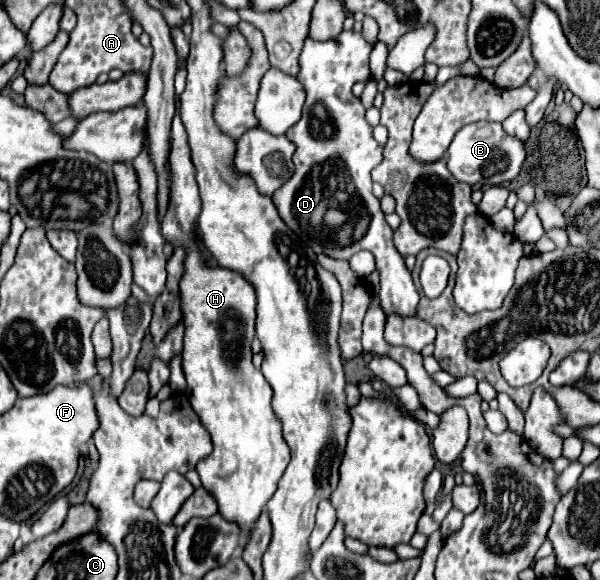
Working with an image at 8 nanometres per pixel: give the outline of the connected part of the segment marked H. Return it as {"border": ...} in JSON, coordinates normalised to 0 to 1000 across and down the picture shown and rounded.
{"border":[[[297,197],[287,210],[283,269],[287,334],[270,379],[270,407],[313,431],[307,452],[310,469],[300,483],[303,545],[310,559],[303,634],[313,659],[317,697],[347,738],[357,766],[353,783],[327,803],[327,814],[333,817],[337,838],[363,866],[363,883],[400,907],[407,941],[423,914],[427,893],[433,893],[447,859],[460,848],[463,828],[483,797],[483,776],[453,707],[453,669],[440,655],[440,645],[420,628],[420,586],[427,583],[423,497],[393,469],[343,459],[340,438],[333,424],[327,424],[330,417],[320,400],[333,369],[333,338],[310,248],[310,224]]]}

